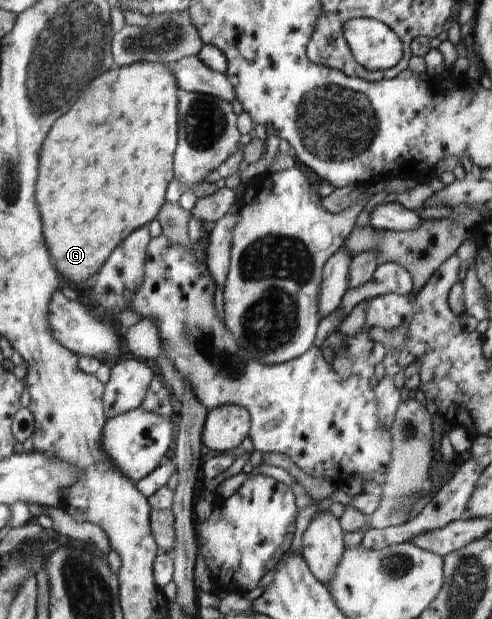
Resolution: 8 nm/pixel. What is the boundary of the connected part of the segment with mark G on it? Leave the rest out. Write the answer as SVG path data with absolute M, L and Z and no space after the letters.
M136 62L129 66L118 66L113 70L94 78L94 83L86 88L86 95L74 102L74 111L70 115L62 115L58 119L58 127L50 132L50 139L46 140L46 147L42 150L42 175L38 175L38 209L42 211L42 231L46 231L46 243L50 243L50 255L54 255L54 267L58 268L60 274L68 279L72 285L84 285L90 277L94 277L99 271L108 256L120 246L134 230L148 225L161 211L164 205L164 193L168 183L172 181L172 155L176 149L176 129L178 117L178 91L177 80L173 73L162 62Z

